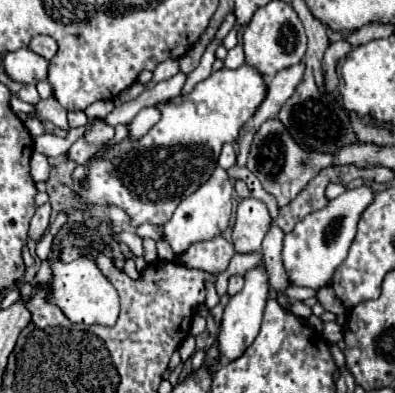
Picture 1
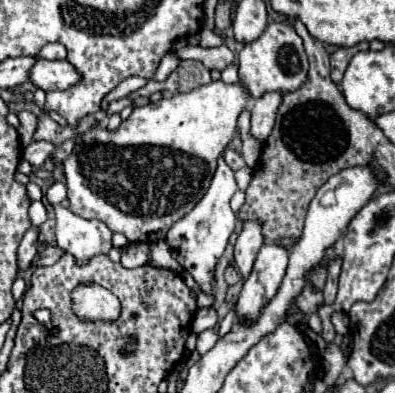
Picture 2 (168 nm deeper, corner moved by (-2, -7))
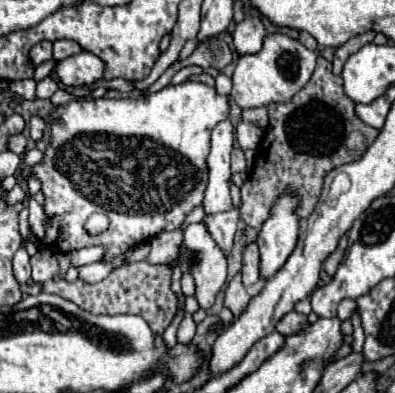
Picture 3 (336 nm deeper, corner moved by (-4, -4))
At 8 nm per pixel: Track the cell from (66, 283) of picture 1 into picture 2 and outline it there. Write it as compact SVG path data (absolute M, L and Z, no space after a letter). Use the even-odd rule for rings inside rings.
M98 284L78 286L72 300L76 314L84 320L116 320L120 316L120 300Z

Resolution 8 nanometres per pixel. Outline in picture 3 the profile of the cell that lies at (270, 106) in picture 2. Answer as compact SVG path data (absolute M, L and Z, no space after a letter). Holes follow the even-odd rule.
M242 121L236 127L236 141L238 141L238 145L242 149L256 149L260 139L262 139L262 135L264 135L264 131L256 123Z

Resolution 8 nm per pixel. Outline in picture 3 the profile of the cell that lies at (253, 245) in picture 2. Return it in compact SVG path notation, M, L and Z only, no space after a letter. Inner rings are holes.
M248 243L242 251L242 281L244 285L252 285L260 279L258 275L258 265L260 265L260 253L256 243Z

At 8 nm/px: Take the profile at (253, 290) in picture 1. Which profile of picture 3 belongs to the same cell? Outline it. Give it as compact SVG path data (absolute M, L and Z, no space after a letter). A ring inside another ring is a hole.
M280 197L272 209L270 219L258 233L260 247L260 279L270 279L290 257L296 247L300 217L294 215L298 199Z

